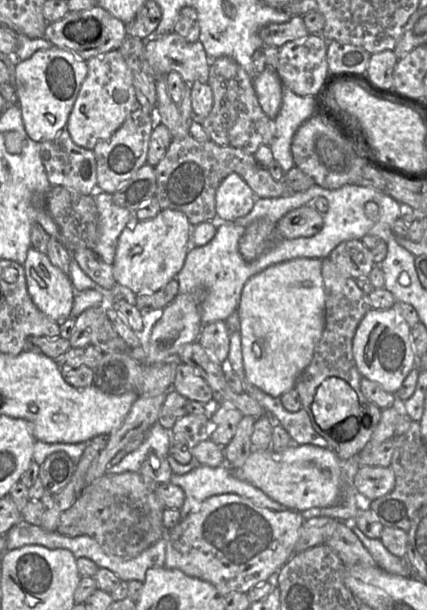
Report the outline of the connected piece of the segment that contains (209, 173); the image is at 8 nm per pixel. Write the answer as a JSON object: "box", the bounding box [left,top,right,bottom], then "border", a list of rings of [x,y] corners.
{"box":[155,135,294,227],"border":[[[191,135],[172,138],[172,141],[157,165],[155,198],[161,210],[173,209],[186,215],[192,227],[211,221],[216,216],[215,195],[223,179],[237,173],[252,189],[256,198],[287,197],[294,193],[284,180],[276,181],[268,168],[261,166],[254,155],[239,148],[220,146],[212,140],[197,141]]]}

